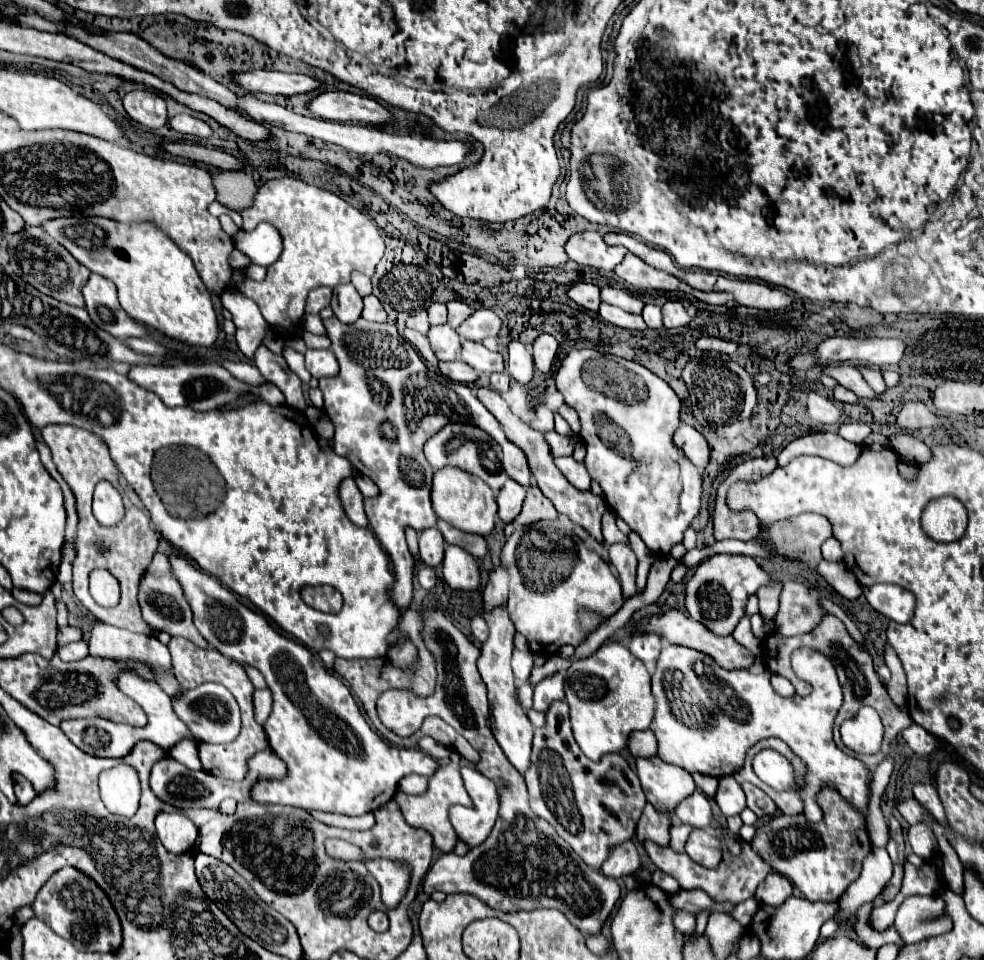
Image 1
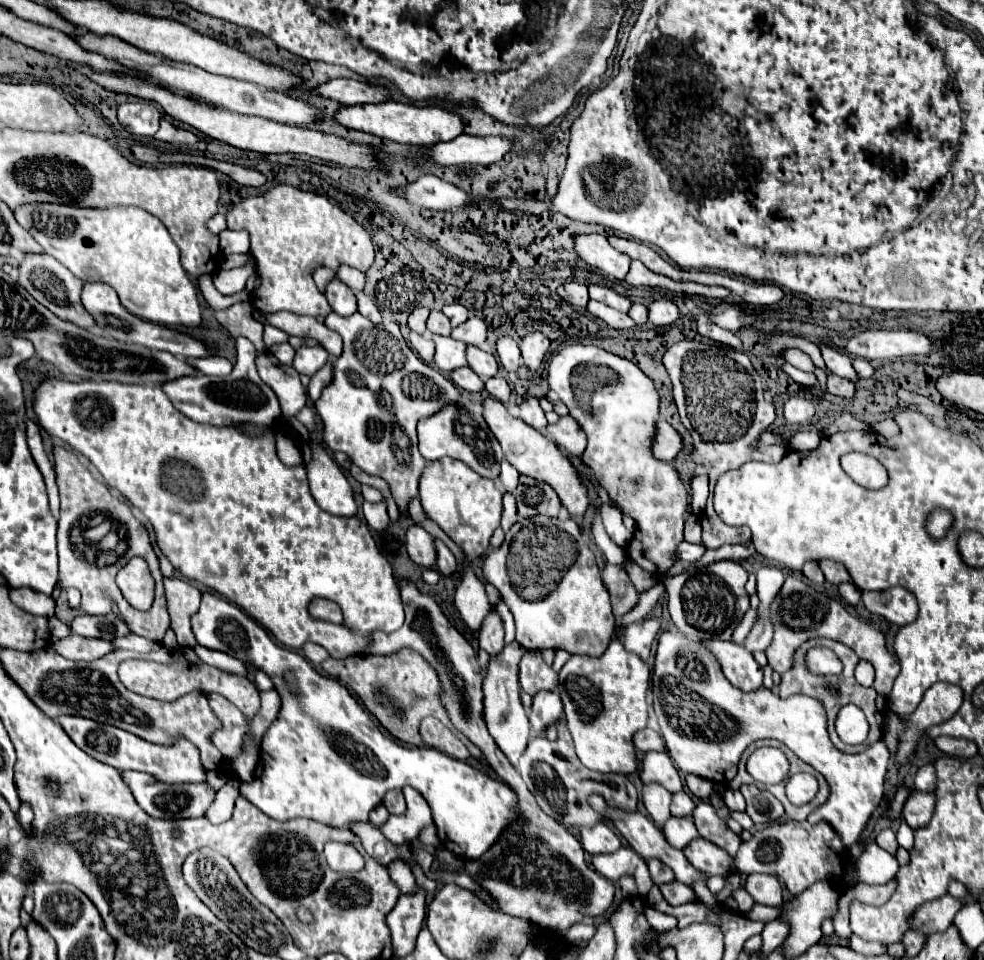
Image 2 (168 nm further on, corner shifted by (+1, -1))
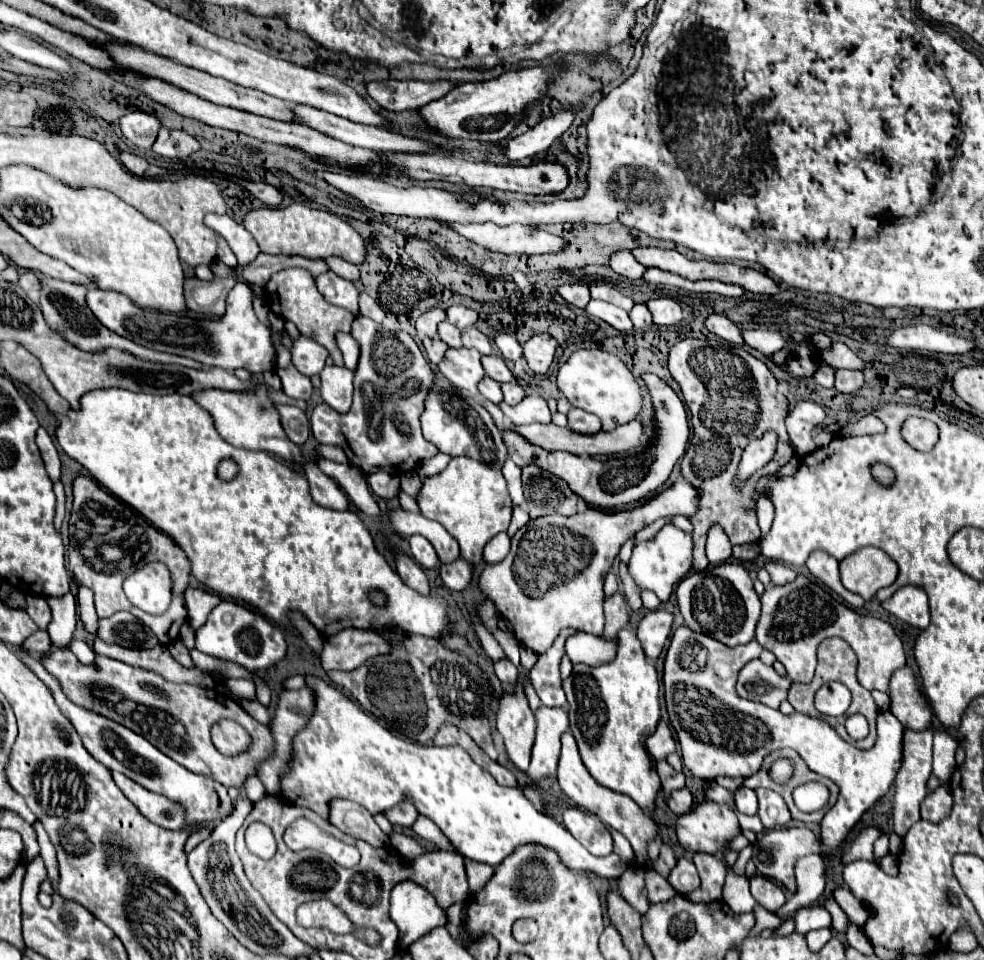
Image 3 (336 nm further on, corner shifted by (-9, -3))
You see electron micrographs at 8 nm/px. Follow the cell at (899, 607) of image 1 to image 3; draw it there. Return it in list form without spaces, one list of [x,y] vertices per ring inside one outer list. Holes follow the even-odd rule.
[[[913,585],[901,587],[891,599],[881,601],[881,607],[913,627],[925,629],[929,625],[927,595],[919,587],[913,587]]]

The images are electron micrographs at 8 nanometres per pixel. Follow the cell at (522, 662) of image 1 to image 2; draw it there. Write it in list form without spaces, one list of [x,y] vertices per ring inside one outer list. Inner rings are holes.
[[[525,651],[519,669],[519,683],[529,695],[553,691],[557,687],[557,673],[543,661],[539,651]]]

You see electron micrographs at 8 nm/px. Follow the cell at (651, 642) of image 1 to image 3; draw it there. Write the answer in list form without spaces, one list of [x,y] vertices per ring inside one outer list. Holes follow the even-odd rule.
[[[655,609],[641,619],[637,627],[637,637],[649,659],[657,659],[659,653],[663,651],[671,625],[673,625],[673,615],[663,609]]]

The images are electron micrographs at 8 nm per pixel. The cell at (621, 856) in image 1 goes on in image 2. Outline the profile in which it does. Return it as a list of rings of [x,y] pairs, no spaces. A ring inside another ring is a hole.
[[[605,823],[579,829],[579,841],[587,853],[613,853],[621,847],[619,837]]]

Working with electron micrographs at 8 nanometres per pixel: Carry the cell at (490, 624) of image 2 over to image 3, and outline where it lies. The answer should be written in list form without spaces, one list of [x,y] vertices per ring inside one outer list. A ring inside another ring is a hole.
[[[505,657],[505,659],[499,659],[499,661],[495,661],[495,675],[501,679],[501,681],[507,681],[507,683],[515,683],[517,681],[517,675],[519,675],[519,671],[517,671],[517,667]]]

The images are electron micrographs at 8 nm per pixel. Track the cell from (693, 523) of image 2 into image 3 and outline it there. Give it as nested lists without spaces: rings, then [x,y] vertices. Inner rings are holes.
[[[713,527],[707,535],[707,557],[711,565],[723,563],[731,557],[731,543],[721,527]]]

